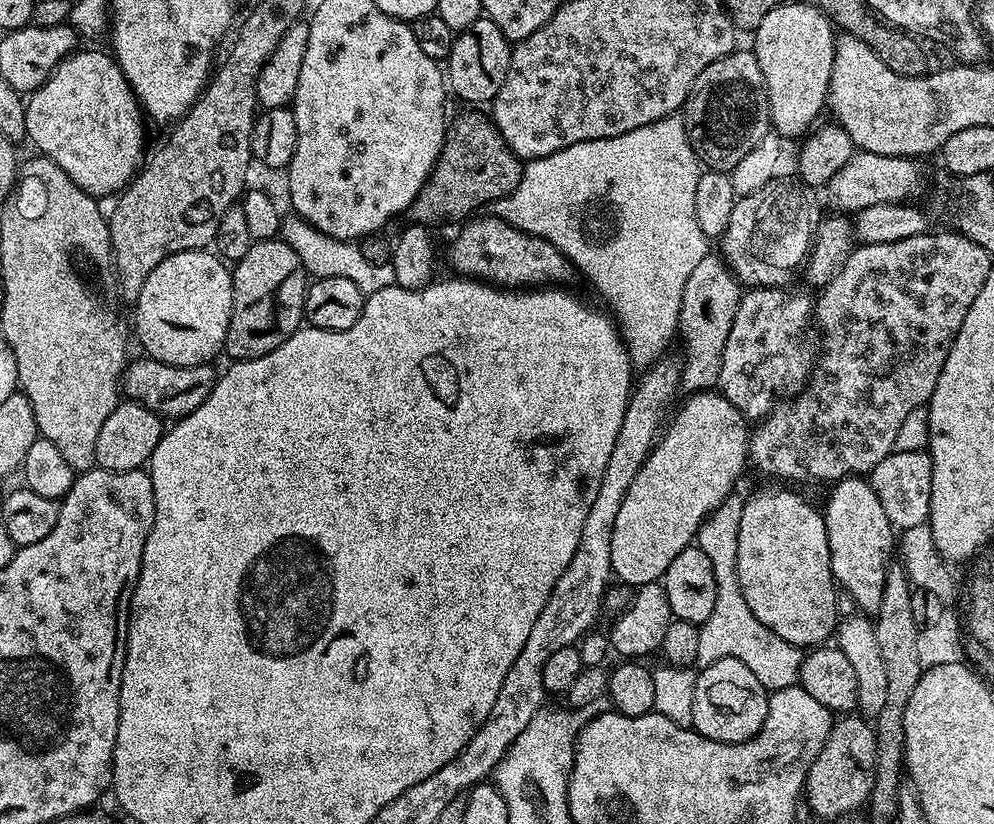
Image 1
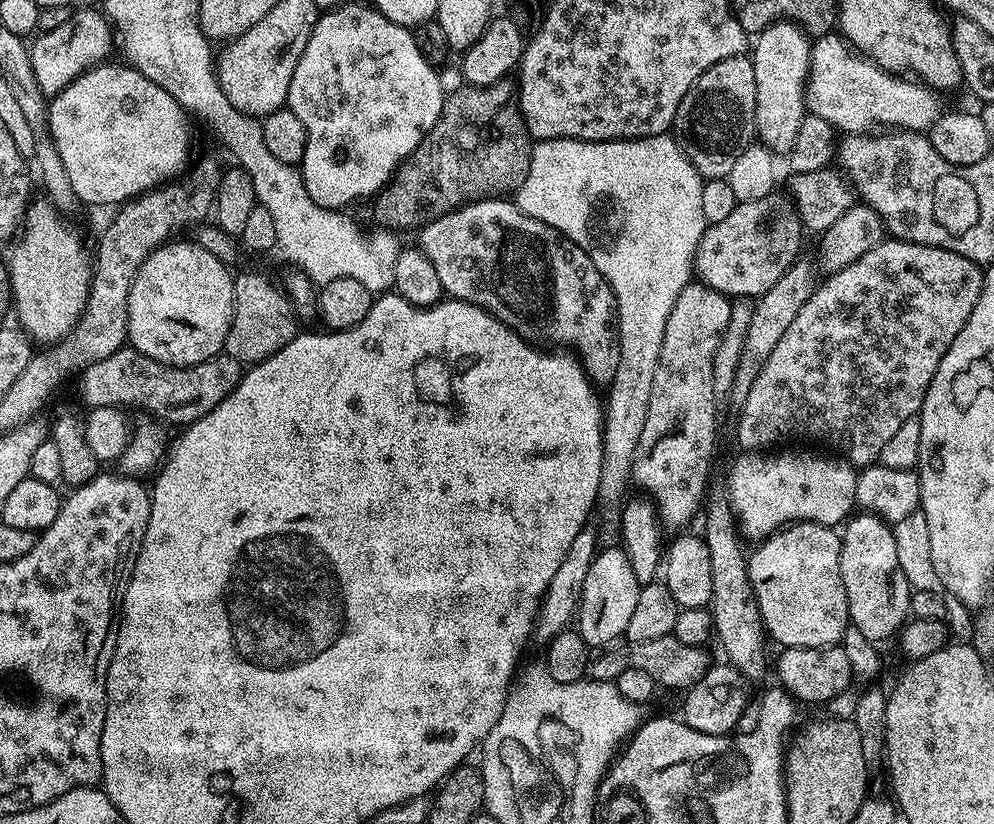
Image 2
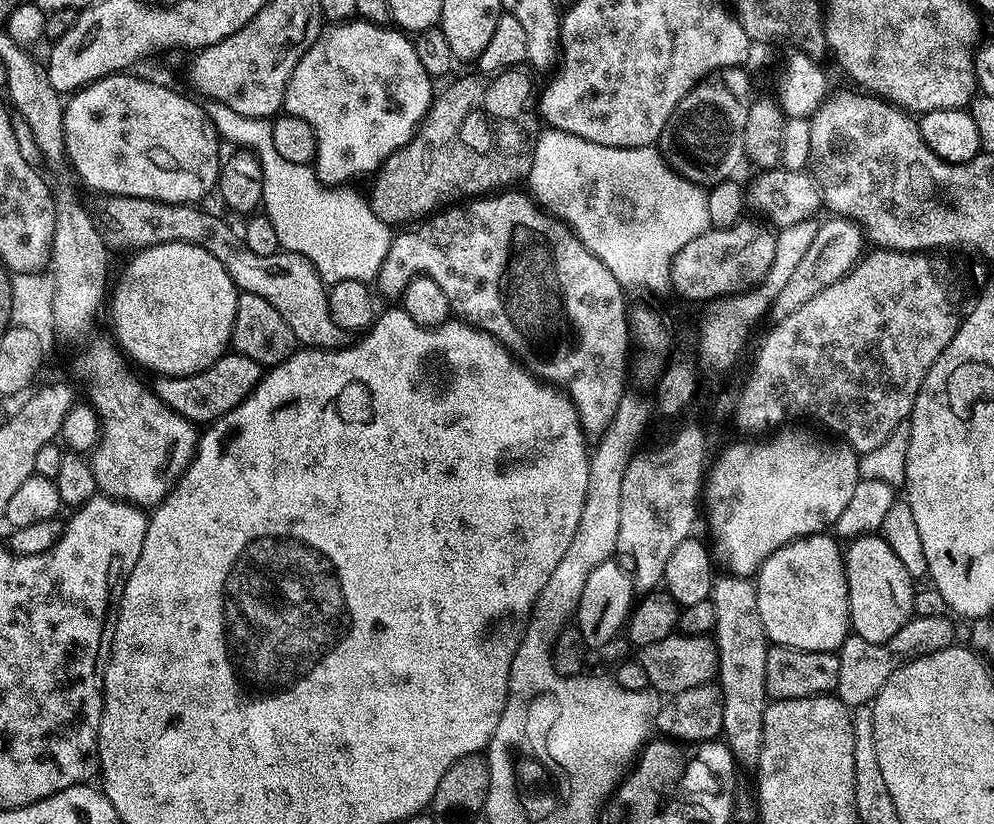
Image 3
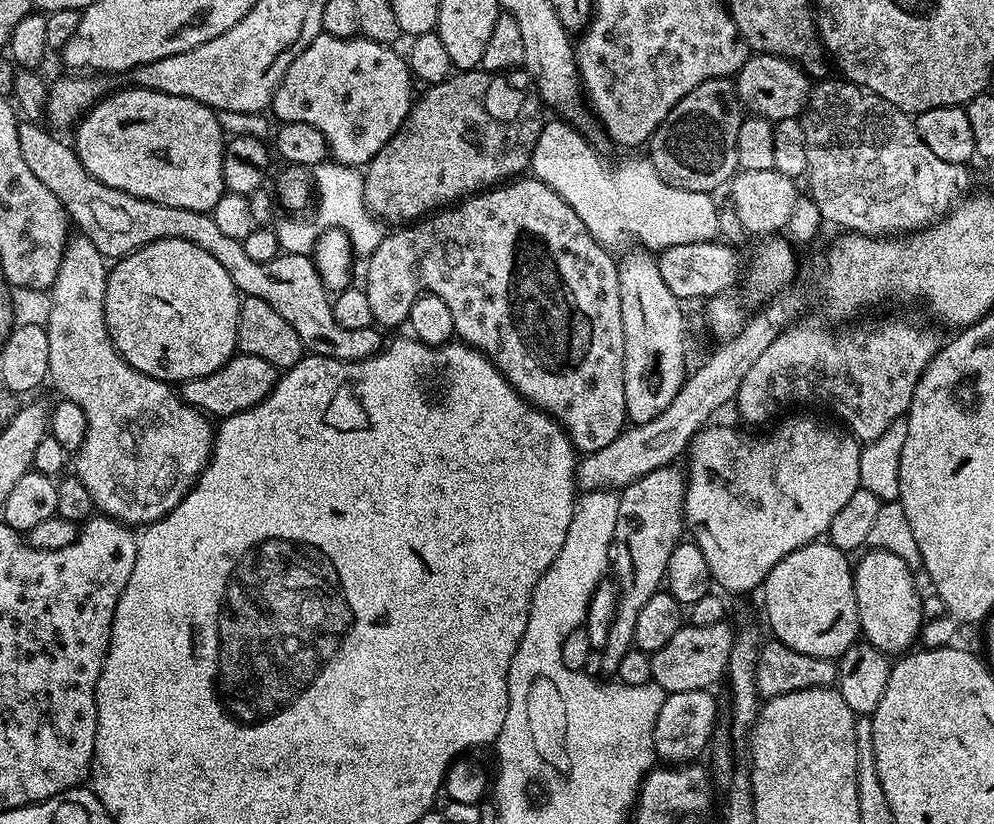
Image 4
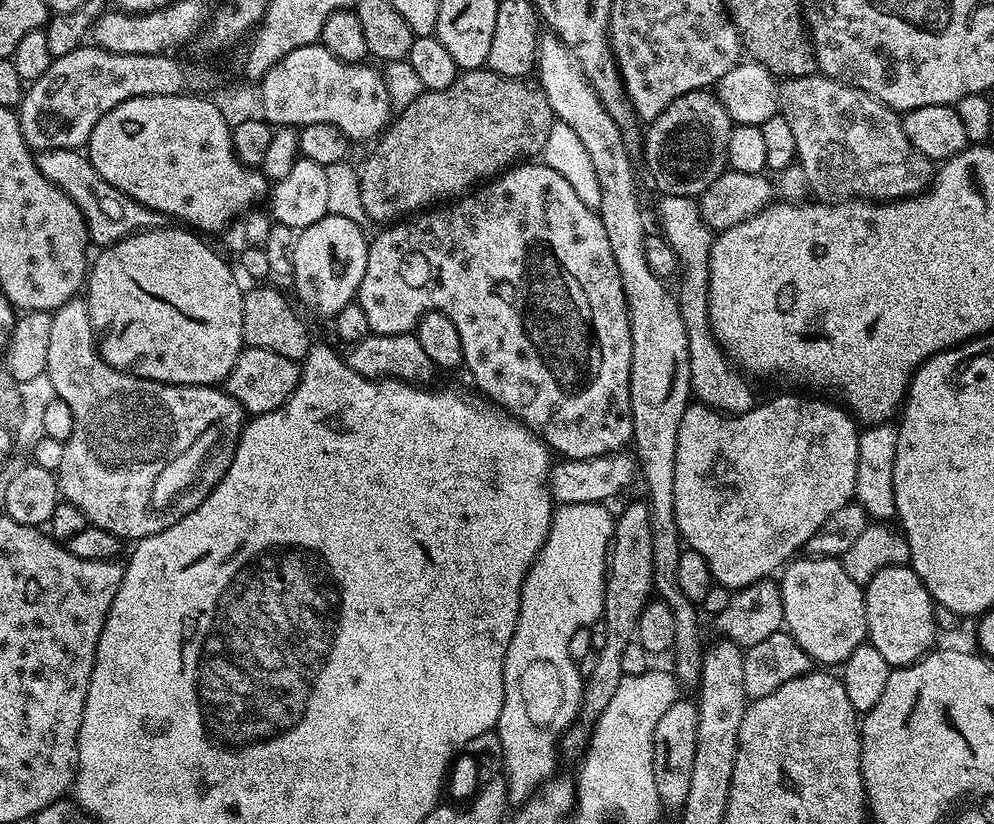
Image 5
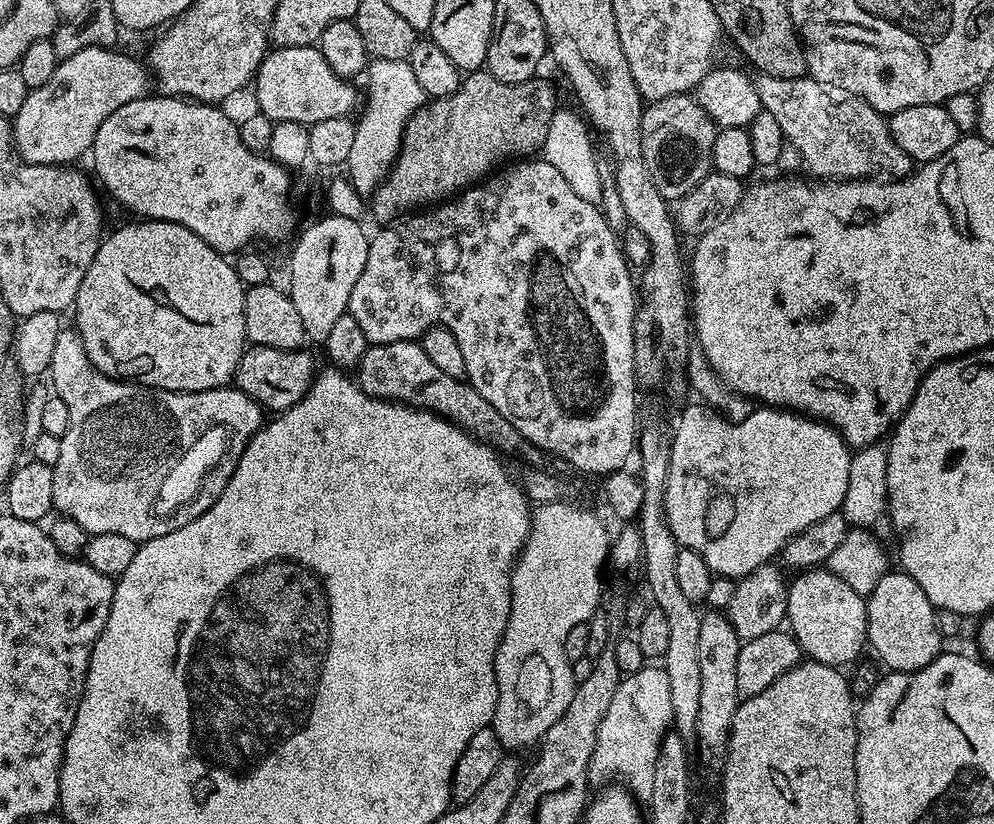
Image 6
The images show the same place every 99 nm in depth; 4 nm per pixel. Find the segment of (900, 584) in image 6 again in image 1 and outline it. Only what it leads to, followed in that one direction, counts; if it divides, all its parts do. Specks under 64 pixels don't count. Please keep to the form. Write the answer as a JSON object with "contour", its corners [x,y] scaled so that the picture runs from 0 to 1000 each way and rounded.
{"contour":[[[850,578],[836,589],[833,613],[828,613],[831,653],[835,658],[837,698],[846,715],[857,722],[864,742],[880,745],[887,735],[887,716],[895,681],[899,675],[899,642],[879,600],[876,586],[865,578]]]}

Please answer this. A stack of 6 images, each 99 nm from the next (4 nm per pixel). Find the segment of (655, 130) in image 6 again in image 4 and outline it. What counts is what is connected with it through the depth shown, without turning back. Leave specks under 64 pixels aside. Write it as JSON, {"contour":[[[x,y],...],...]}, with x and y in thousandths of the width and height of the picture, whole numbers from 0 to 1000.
{"contour":[[[723,92],[717,97],[706,100],[706,104],[698,104],[674,138],[662,153],[650,176],[651,193],[655,194],[658,206],[671,223],[682,226],[686,231],[699,233],[719,234],[719,228],[724,228],[733,222],[742,208],[742,158],[751,144],[749,132],[744,125],[744,115],[740,112],[740,103],[731,92]]]}

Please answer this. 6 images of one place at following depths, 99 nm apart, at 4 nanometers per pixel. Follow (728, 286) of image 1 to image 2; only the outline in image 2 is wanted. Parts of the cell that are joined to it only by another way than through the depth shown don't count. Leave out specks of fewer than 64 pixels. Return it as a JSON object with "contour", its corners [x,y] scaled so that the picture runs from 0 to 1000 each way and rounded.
{"contour":[[[693,342],[674,386],[670,386],[670,405],[666,405],[666,430],[662,430],[662,449],[658,449],[658,468],[654,473],[654,498],[650,498],[650,512],[646,517],[646,532],[638,546],[636,583],[644,592],[650,592],[662,618],[662,626],[669,637],[684,641],[692,636],[705,620],[709,610],[710,593],[716,573],[716,552],[720,549],[720,506],[718,488],[718,434],[728,402],[734,391],[737,365],[707,342]]]}

